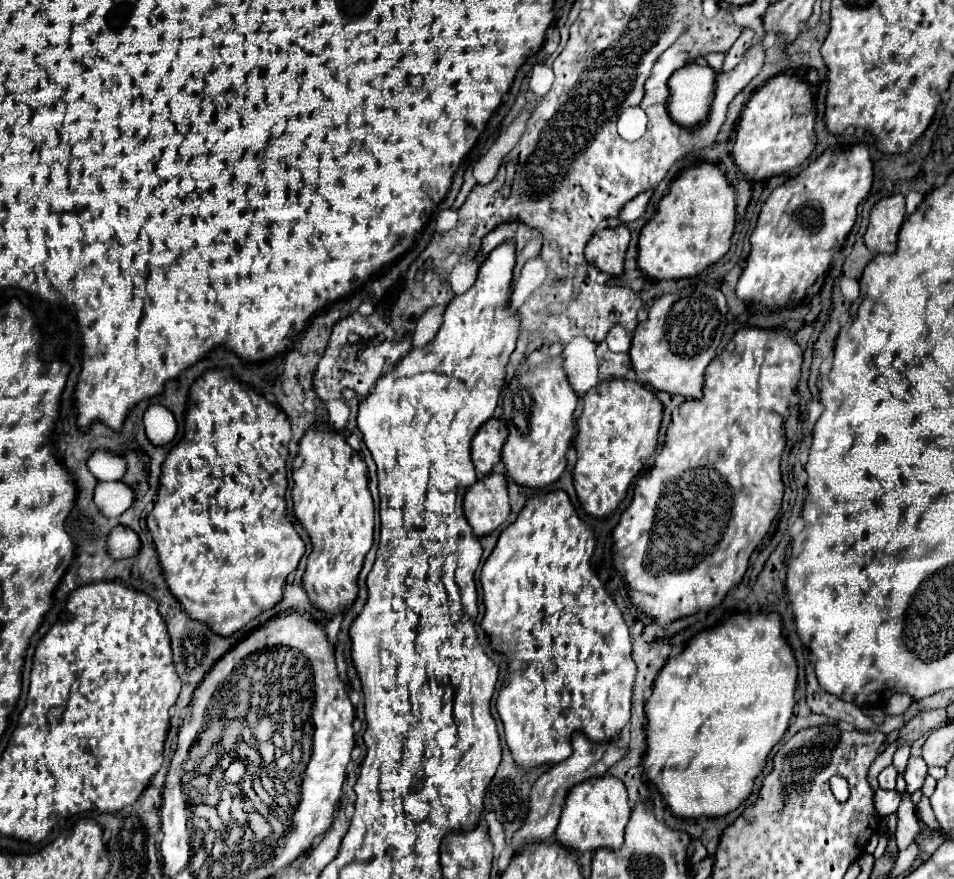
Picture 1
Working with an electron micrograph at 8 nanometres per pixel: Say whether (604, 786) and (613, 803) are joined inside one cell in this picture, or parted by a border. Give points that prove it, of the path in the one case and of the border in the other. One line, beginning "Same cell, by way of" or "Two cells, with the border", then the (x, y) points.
Same cell, by way of (611, 795)

